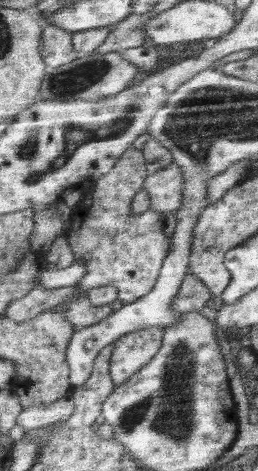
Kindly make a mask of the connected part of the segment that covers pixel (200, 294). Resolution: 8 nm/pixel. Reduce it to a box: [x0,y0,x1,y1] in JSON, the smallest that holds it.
[171,271,212,313]

